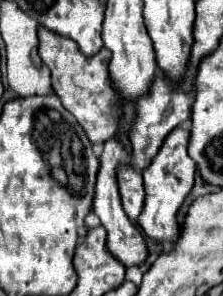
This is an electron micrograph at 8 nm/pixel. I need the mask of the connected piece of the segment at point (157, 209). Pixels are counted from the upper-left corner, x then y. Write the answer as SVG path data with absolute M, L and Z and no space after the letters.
M181 127L173 129L169 133L169 137L165 137L159 153L143 169L145 205L143 205L143 211L139 217L139 225L151 239L161 241L165 245L171 245L179 235L179 223L177 223L175 215L177 215L183 199L191 191L193 179L195 179L195 161L189 157L187 145L189 145L189 131L185 131Z

